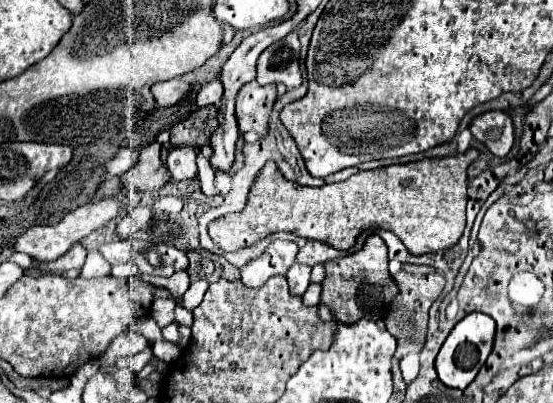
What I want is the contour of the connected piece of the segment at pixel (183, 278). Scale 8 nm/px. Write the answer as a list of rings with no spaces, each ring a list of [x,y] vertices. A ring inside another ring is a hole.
[[[185,270],[181,272],[175,272],[173,276],[167,276],[167,278],[161,278],[161,276],[151,276],[151,274],[139,274],[141,280],[145,282],[151,282],[151,284],[161,284],[161,286],[167,286],[171,292],[175,294],[185,294],[185,290],[189,288],[189,274]]]

